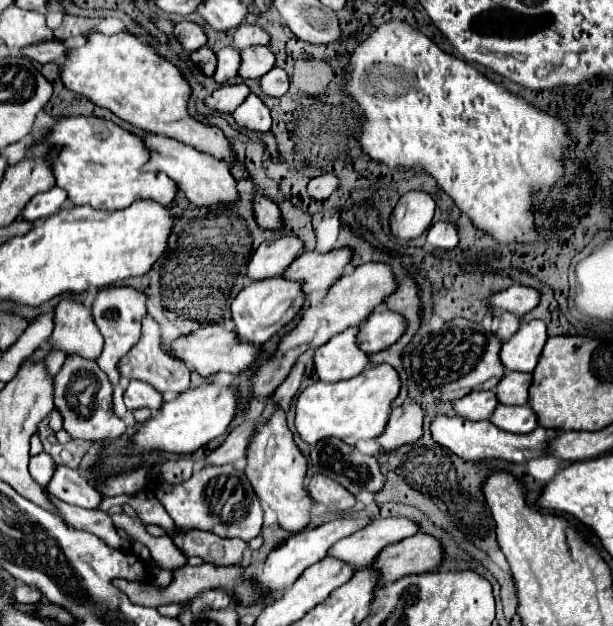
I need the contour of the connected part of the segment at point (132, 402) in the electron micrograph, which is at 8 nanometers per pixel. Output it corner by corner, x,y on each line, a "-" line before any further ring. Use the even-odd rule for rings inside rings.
131,380
129,388
125,390
125,404
129,410
137,410
137,408
159,410
163,404
163,396
153,386
147,386
147,382

